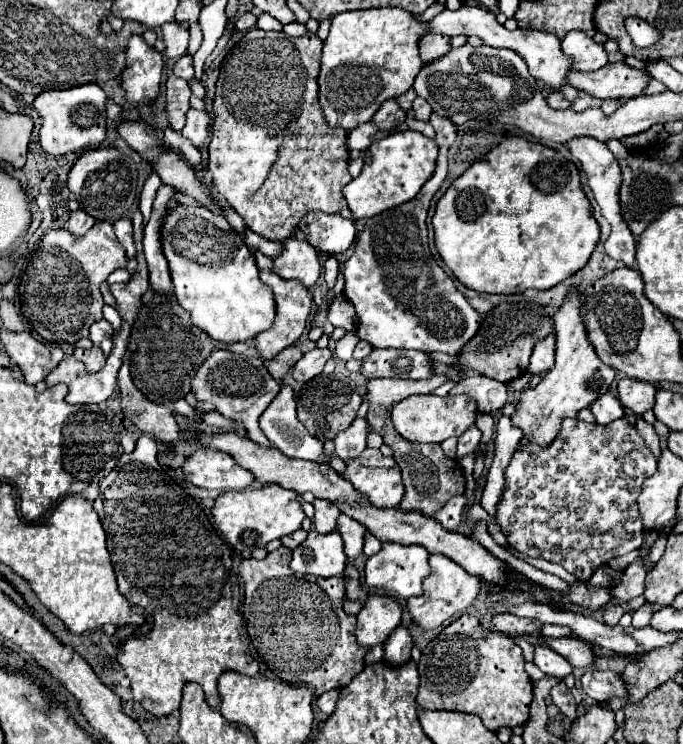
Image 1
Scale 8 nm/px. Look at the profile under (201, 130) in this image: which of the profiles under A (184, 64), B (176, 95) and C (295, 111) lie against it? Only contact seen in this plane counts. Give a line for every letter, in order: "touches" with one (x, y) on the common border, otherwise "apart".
A: apart
B: touches (185, 118)
C: touches (210, 130)

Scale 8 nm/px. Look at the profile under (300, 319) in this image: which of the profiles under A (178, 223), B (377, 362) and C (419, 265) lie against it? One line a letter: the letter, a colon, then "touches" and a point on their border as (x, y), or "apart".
A: touches (274, 306)
B: apart
C: apart

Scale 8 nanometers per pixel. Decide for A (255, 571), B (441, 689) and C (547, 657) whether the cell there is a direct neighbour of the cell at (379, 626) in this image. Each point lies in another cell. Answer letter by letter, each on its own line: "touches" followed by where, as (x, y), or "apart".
A: touches (355, 637)
B: apart
C: apart

